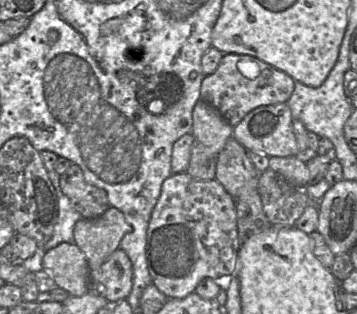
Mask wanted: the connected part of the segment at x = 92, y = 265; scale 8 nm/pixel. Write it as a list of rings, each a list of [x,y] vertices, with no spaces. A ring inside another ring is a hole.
[[[110,206],[97,218],[78,220],[73,234],[75,244],[84,253],[90,271],[98,271],[108,257],[120,248],[123,236],[130,231],[124,214]]]

